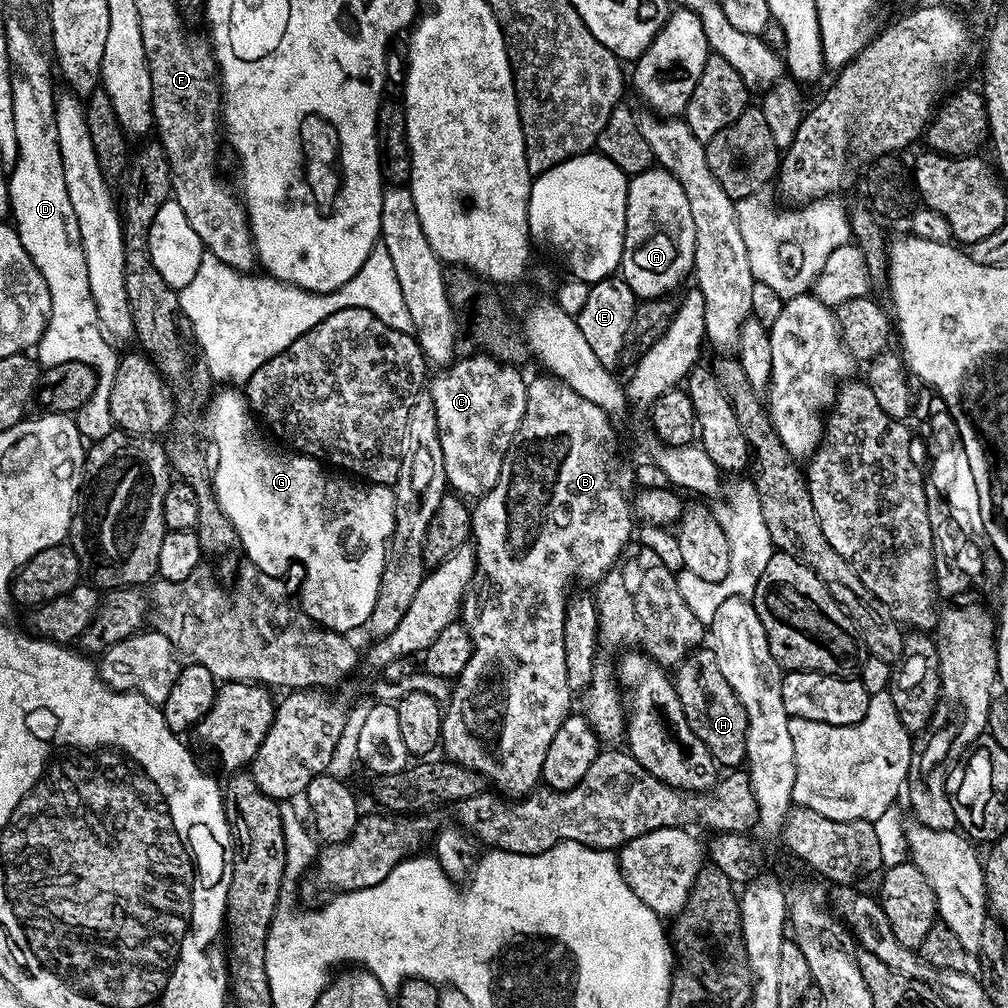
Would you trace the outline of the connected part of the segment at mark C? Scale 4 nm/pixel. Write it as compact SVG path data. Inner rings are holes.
M468 354L465 360L457 359L439 374L430 384L430 393L437 411L438 438L441 439L442 454L445 456L445 478L447 487L461 497L479 498L498 482L504 455L512 444L514 434L526 414L526 398L529 381L515 368L515 363L497 360L487 354Z

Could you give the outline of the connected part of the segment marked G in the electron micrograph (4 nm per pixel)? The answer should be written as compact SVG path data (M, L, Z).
M232 386L221 388L224 389L208 404L208 432L212 435L213 446L216 447L216 468L214 464L210 472L210 479L212 491L216 493L216 500L220 503L220 508L230 518L230 522L238 534L243 555L244 552L248 555L246 557L247 563L271 576L283 577L285 575L284 571L297 560L304 567L304 585L300 588L298 604L299 607L303 608L305 614L310 619L315 620L317 624L321 624L323 628L330 628L333 632L341 634L352 634L355 628L362 626L364 628L369 623L371 611L374 610L375 598L378 597L379 583L382 580L382 570L388 554L389 540L394 530L395 494L393 489L386 484L361 482L351 475L341 474L339 471L333 470L327 463L316 460L313 456L301 456L299 452L289 450L279 443L273 442L262 431L257 417L252 409L248 407L247 395L243 391L235 392L232 389L235 387Z

